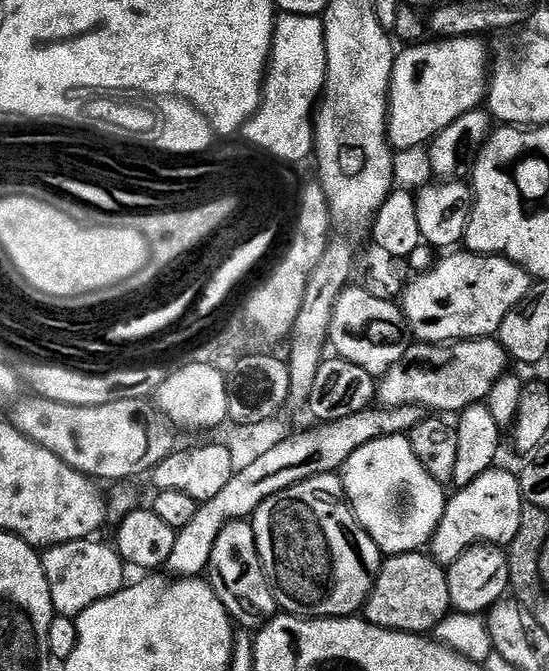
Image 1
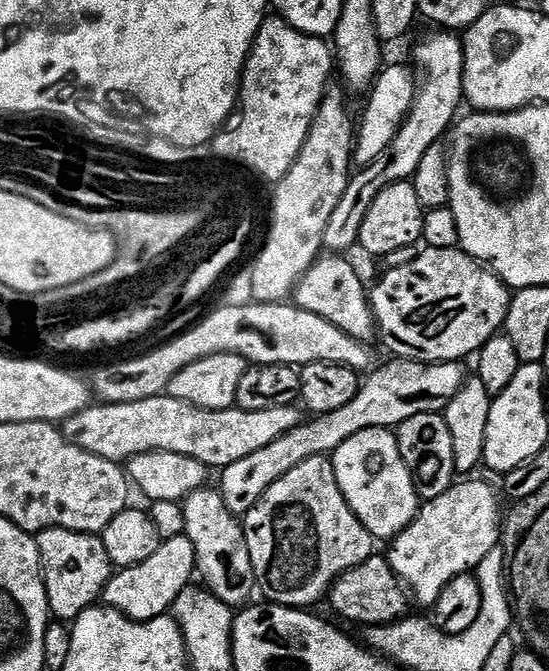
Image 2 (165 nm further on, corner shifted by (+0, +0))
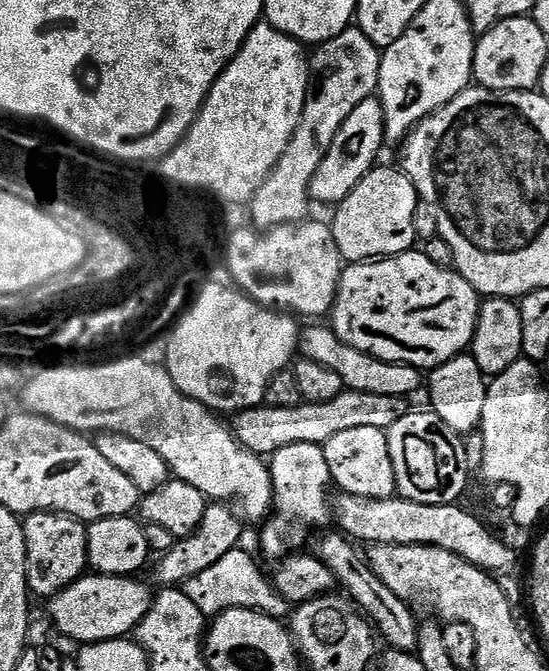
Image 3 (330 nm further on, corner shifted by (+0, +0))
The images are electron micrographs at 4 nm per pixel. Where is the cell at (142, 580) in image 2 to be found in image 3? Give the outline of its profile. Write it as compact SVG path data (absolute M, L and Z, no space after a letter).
M85 574L51 597L48 612L62 635L83 646L127 637L146 618L153 597L153 590L148 589L140 578Z

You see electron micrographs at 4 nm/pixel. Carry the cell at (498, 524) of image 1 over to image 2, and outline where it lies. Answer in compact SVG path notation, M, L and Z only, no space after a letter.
M474 478L465 479L465 484L457 482L446 494L421 503L410 527L394 537L392 549L386 552L388 565L420 604L434 606L454 578L479 569L482 558L501 543L500 500L486 481L470 479Z

